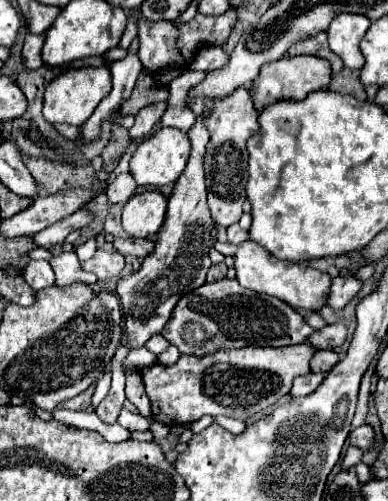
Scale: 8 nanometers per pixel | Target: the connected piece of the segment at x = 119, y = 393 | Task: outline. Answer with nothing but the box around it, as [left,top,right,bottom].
[96,345,128,423]

